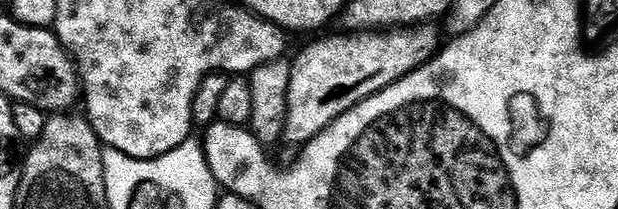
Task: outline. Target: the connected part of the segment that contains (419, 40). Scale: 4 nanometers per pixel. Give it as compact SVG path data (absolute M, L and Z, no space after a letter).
M403 25L398 29L342 33L305 48L291 63L286 142L308 143L346 111L422 67L429 58L427 47L433 46L439 35L433 26Z

